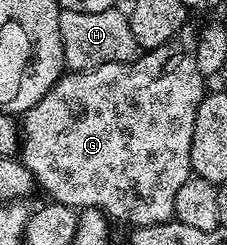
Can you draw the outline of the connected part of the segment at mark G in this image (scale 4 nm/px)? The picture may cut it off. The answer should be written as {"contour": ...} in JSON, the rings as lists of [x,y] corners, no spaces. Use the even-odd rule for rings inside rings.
{"contour":[[[191,29],[180,30],[166,44],[158,48],[141,53],[133,62],[111,62],[95,66],[93,70],[77,70],[65,73],[34,104],[34,108],[24,111],[22,115],[22,145],[18,154],[24,163],[24,167],[32,173],[36,179],[39,189],[45,190],[51,201],[61,202],[73,208],[85,210],[101,210],[108,215],[113,223],[129,222],[129,227],[139,228],[142,226],[153,226],[175,219],[174,200],[182,189],[182,184],[193,177],[192,161],[190,160],[190,144],[194,140],[194,116],[198,116],[198,104],[202,104],[206,93],[206,78],[198,72],[198,60],[196,59],[196,34]]]}

